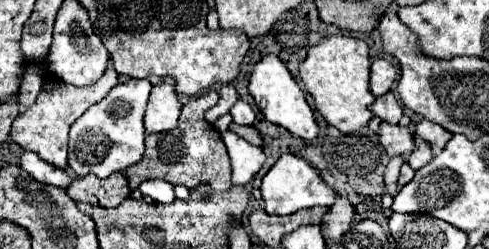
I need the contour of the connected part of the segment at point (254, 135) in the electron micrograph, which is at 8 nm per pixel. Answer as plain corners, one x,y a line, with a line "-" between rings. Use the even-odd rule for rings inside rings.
230,124
230,130
232,132
236,132
238,136
242,136
242,138
246,138
248,142
252,142
254,146
262,146
262,136
260,136
260,132
254,128
254,126
240,126
240,124

